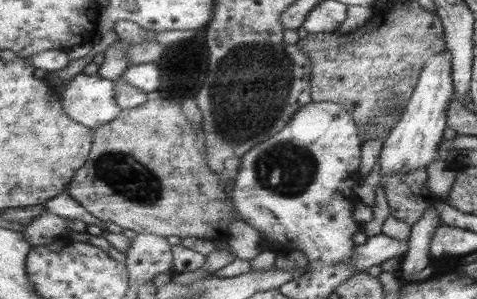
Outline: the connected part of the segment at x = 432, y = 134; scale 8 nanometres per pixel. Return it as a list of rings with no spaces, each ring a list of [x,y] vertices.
[[[446,47],[443,53],[428,61],[418,80],[418,86],[406,106],[406,112],[402,114],[402,119],[398,121],[396,127],[387,134],[379,159],[381,179],[386,178],[386,174],[394,174],[394,172],[404,174],[426,168],[430,162],[436,160],[440,144],[444,140],[444,129],[448,124],[448,112],[446,111],[456,93],[452,74],[453,54]]]

